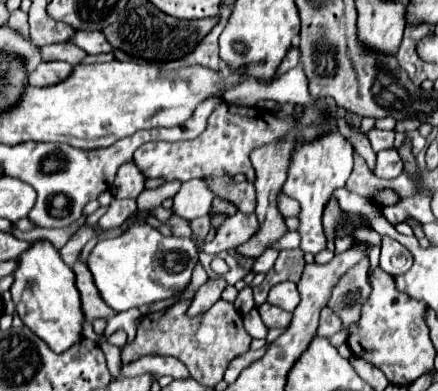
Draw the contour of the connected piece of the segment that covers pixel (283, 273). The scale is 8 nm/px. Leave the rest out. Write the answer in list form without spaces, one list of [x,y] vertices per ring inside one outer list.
[[[282,250],[274,268],[266,274],[262,286],[254,288],[254,302],[256,306],[264,304],[266,302],[266,296],[270,292],[270,288],[278,282],[284,282],[284,280],[292,280],[292,282],[298,282],[300,280],[300,274],[304,270],[304,252],[302,250]]]

